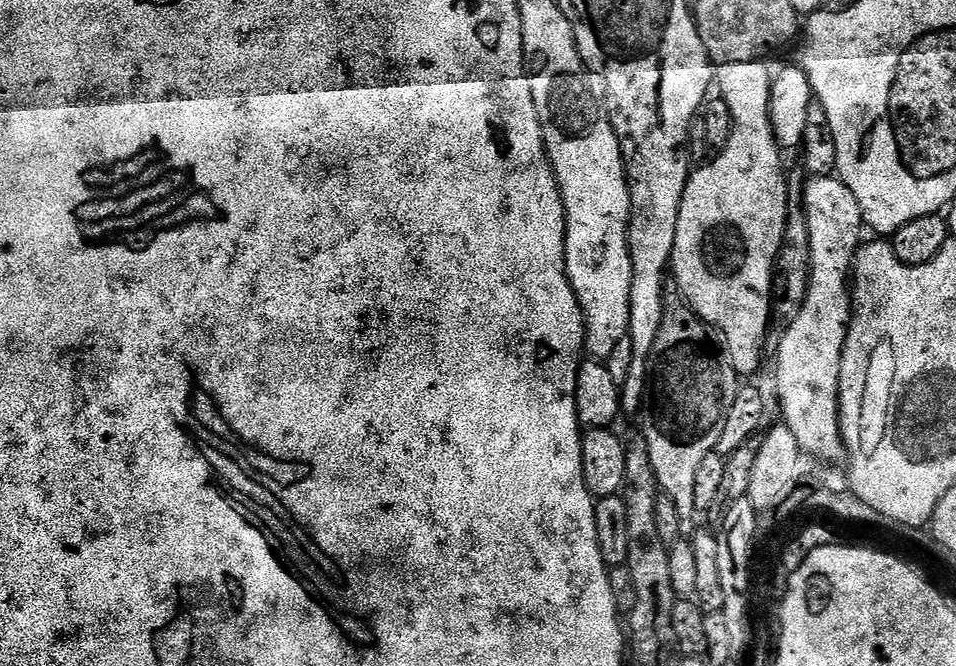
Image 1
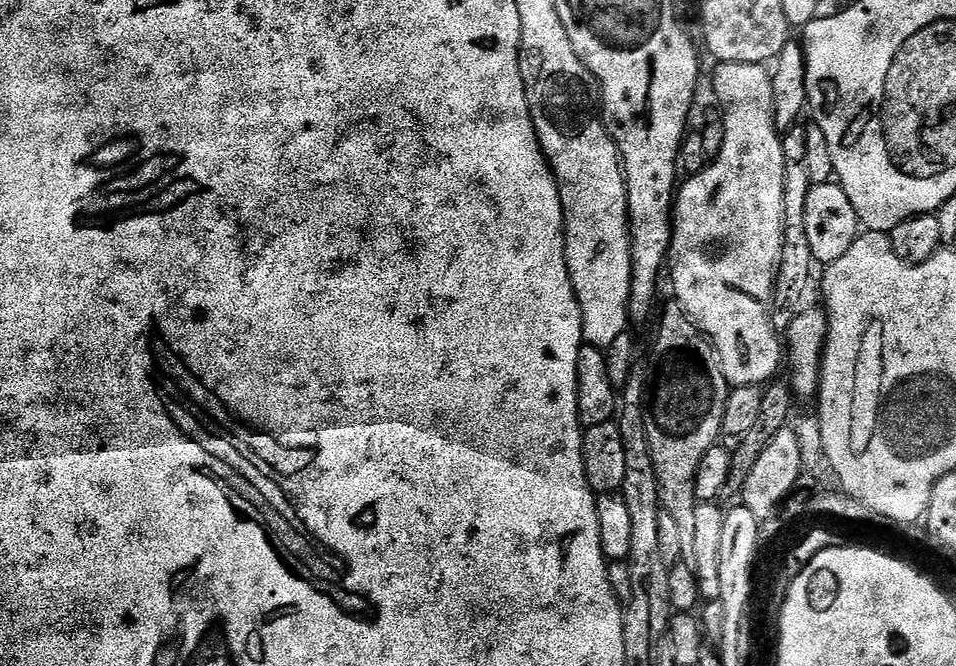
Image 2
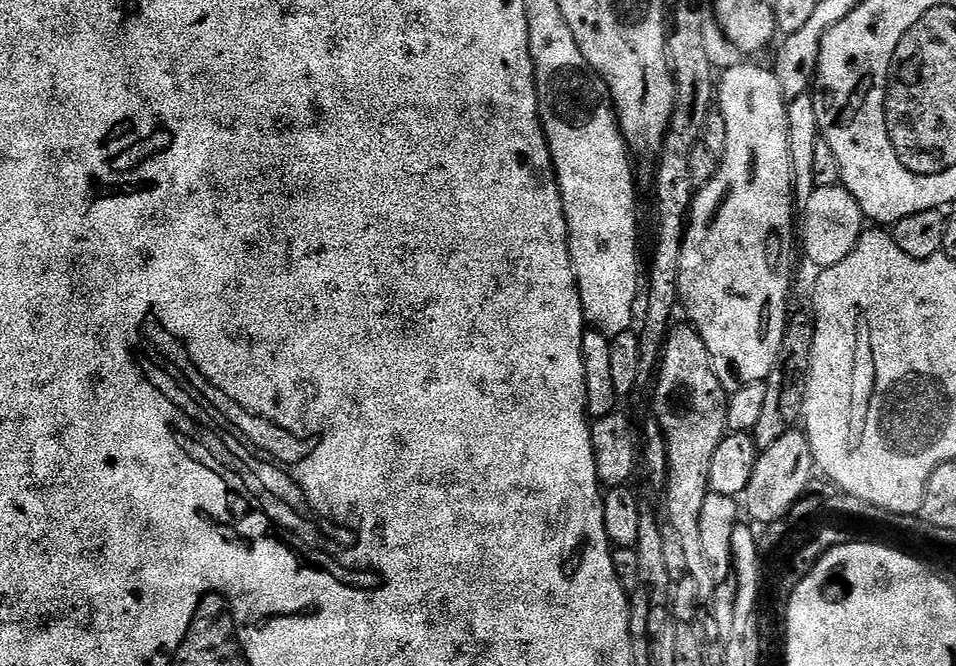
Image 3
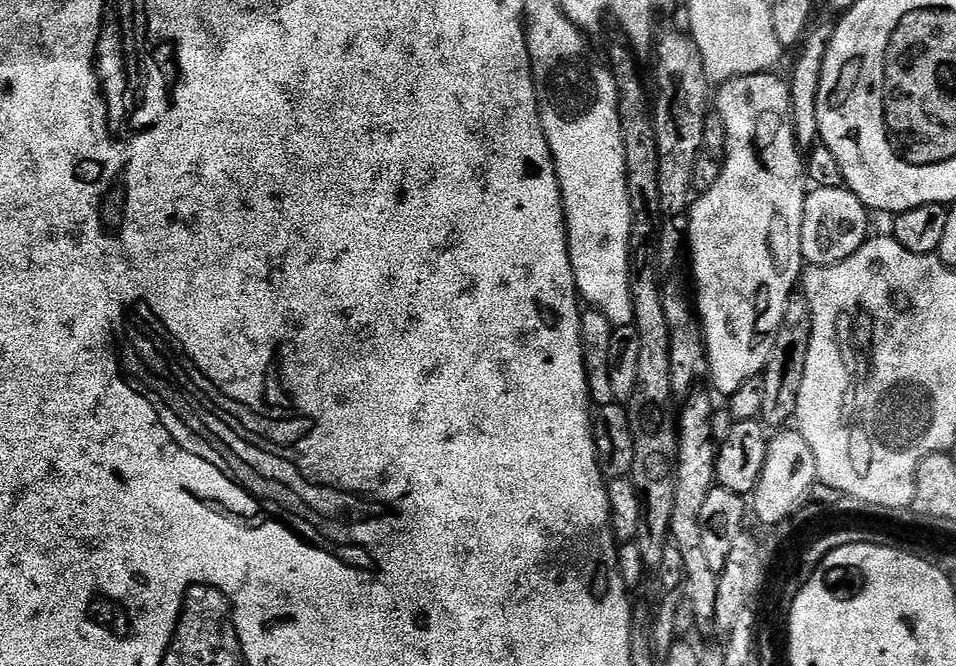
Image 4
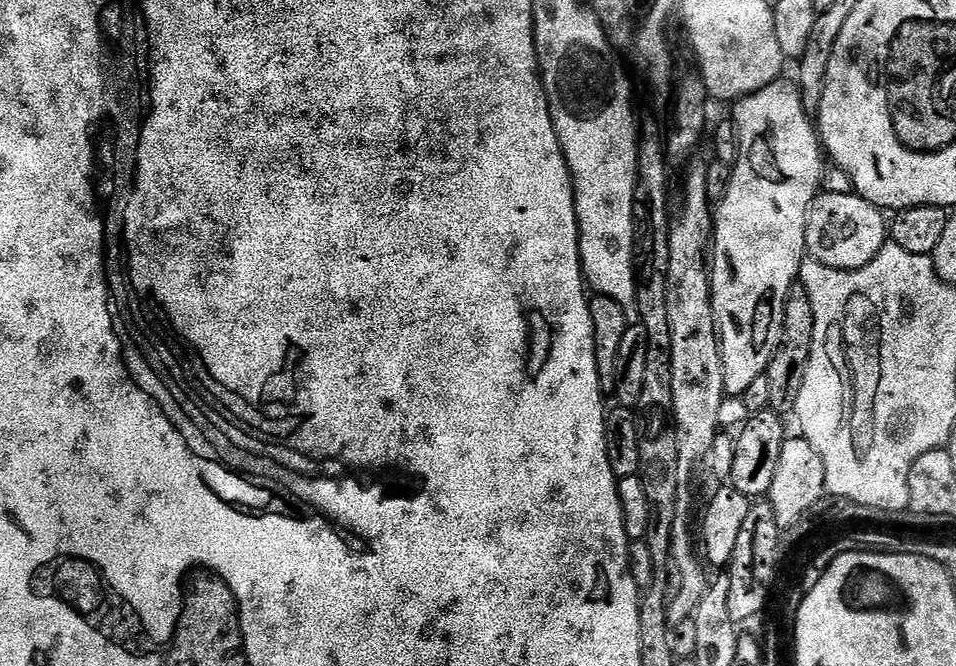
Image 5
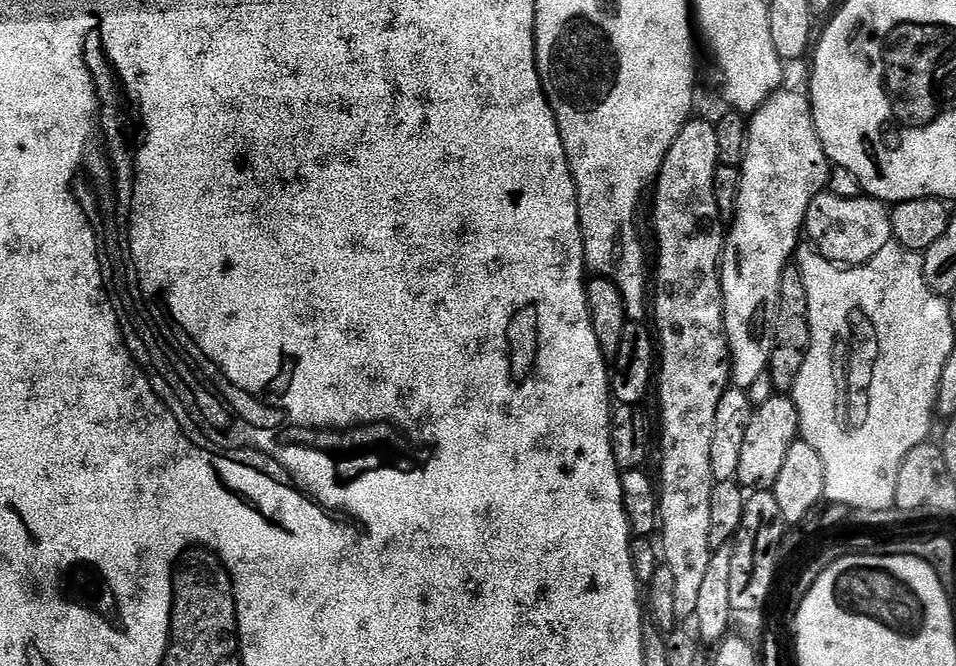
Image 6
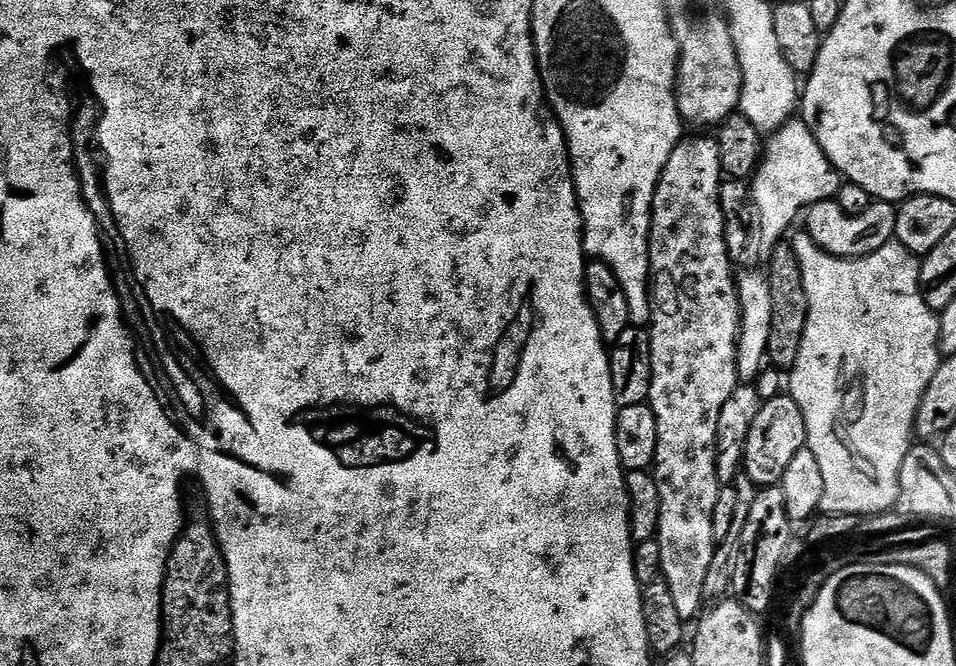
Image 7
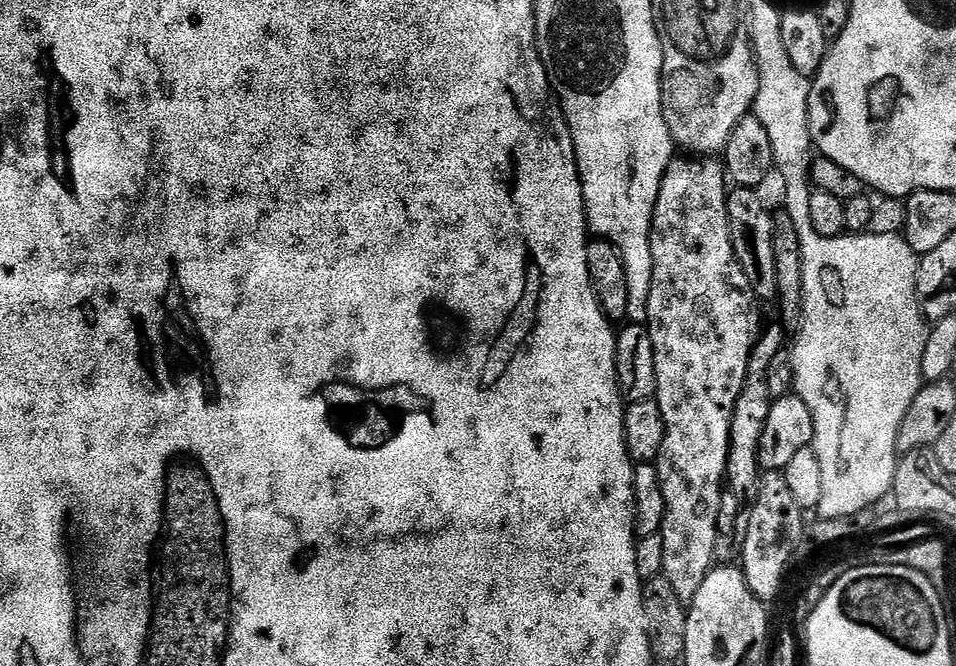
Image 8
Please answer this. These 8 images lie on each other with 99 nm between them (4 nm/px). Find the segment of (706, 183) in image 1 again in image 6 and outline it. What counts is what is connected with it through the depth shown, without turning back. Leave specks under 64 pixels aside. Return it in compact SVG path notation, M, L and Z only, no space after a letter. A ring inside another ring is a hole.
M778 91L759 110L751 113L750 119L748 120L748 145L744 151L744 162L740 165L739 170L740 193L738 194L738 206L736 207L736 215L732 217L730 227L726 232L724 255L720 257L720 281L722 282L722 294L724 295L724 321L726 322L726 334L728 335L728 351L732 361L730 380L735 387L746 390L758 379L758 374L768 371L772 339L776 333L776 311L778 310L778 294L780 293L780 286L782 284L782 274L785 268L789 267L793 257L795 257L797 248L801 247L806 210L810 206L812 198L820 195L828 187L830 161L816 133L816 127L812 121L812 105L809 97L805 93L803 96L800 92Z

